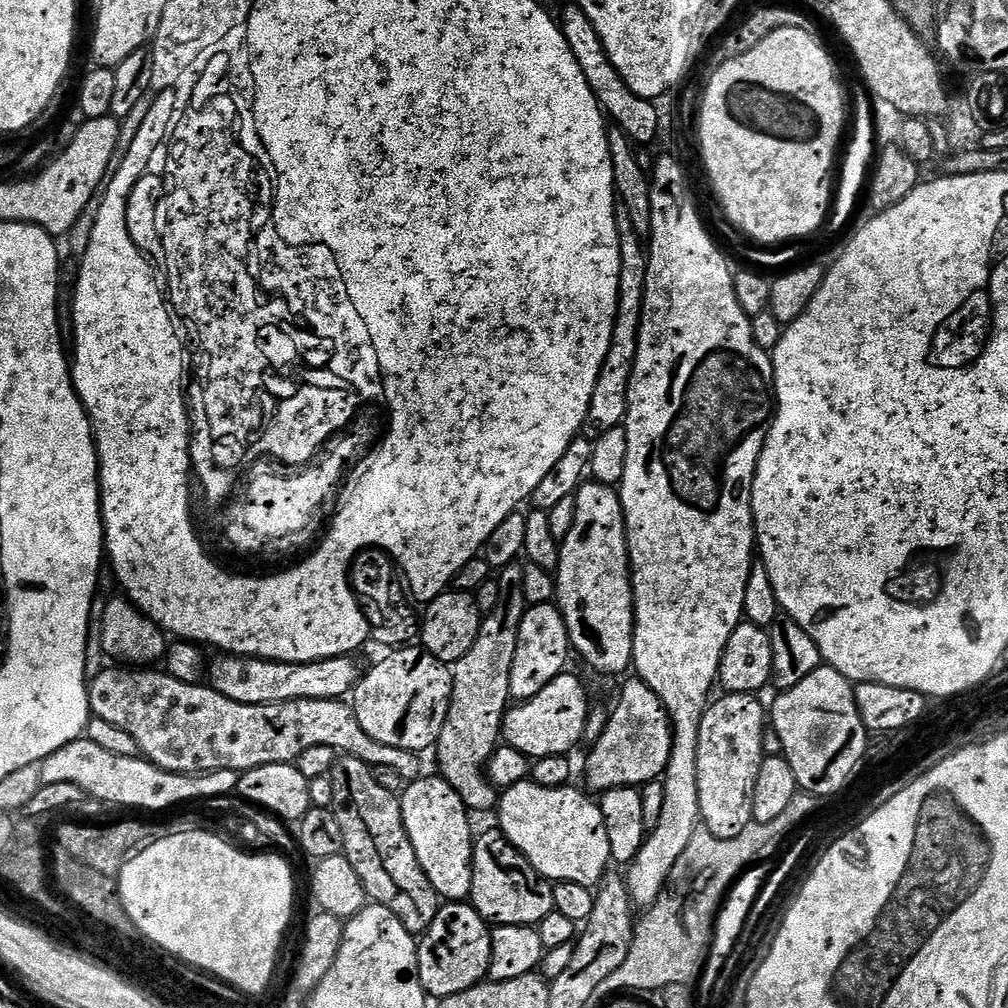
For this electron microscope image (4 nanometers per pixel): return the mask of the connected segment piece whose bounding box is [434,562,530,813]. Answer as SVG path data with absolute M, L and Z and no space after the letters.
M520 562L507 564L506 567L499 569L498 606L494 606L494 610L481 619L478 638L474 642L474 646L470 646L470 650L466 650L464 657L452 668L450 710L446 714L446 722L442 726L442 734L436 739L434 745L436 760L440 763L439 775L450 783L450 786L462 798L464 805L473 813L495 811L499 805L499 791L492 786L486 769L488 759L495 754L502 740L504 713L510 707L512 694L510 690L510 666L514 666L514 650L518 650L518 630L522 626L522 618L530 607L526 602L526 590L522 590L523 573L524 564Z

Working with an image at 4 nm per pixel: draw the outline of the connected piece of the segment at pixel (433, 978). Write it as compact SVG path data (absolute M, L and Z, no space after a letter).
M444 902L441 903L434 922L419 937L418 947L418 974L420 985L432 998L443 998L462 994L462 990L470 990L476 984L481 983L488 975L490 966L490 954L492 953L492 928L488 921L483 920L478 910L468 902Z

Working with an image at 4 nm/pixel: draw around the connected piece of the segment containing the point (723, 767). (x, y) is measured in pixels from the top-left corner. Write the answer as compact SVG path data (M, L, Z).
M737 692L721 695L721 700L713 699L709 703L708 708L704 711L702 718L702 726L698 730L698 802L700 803L700 819L703 827L710 833L714 834L714 838L738 838L738 834L742 834L742 830L746 830L746 826L752 823L752 803L754 802L754 782L758 782L758 770L760 764L764 761L765 755L762 750L762 734L766 727L766 708L759 704L755 695L749 694L743 696Z

